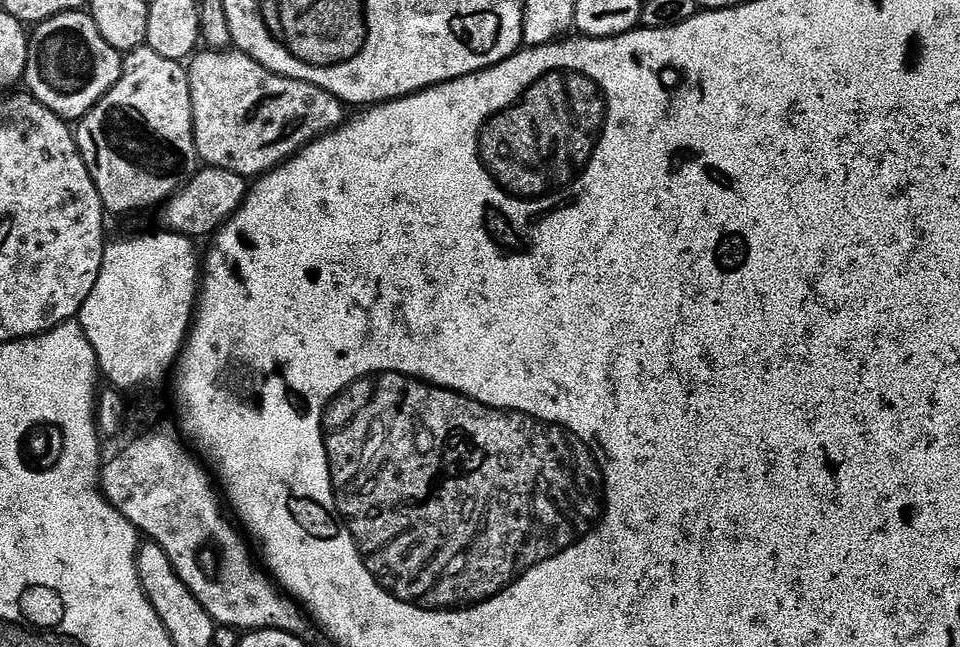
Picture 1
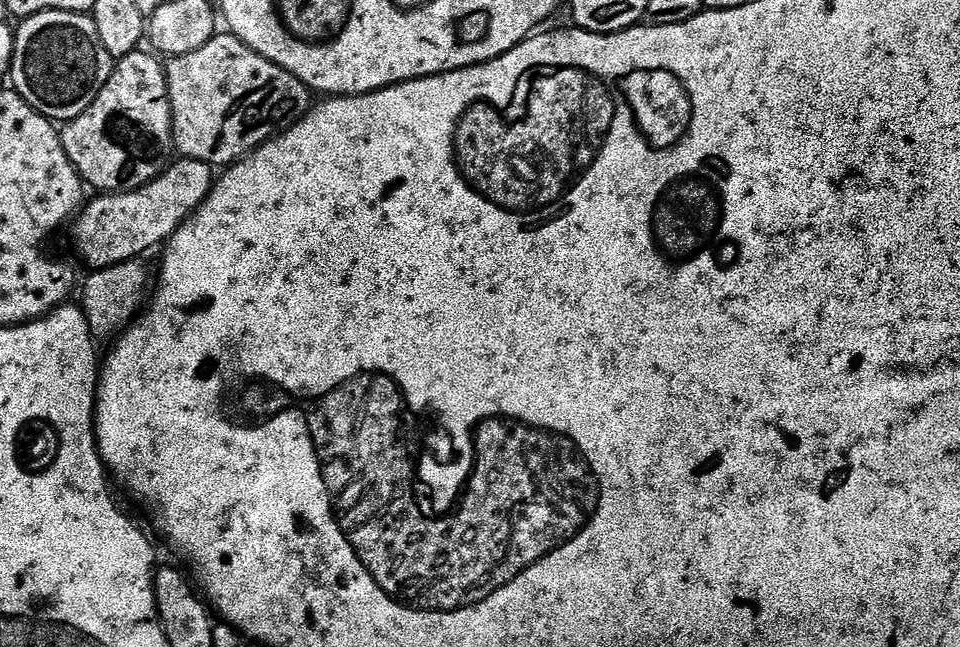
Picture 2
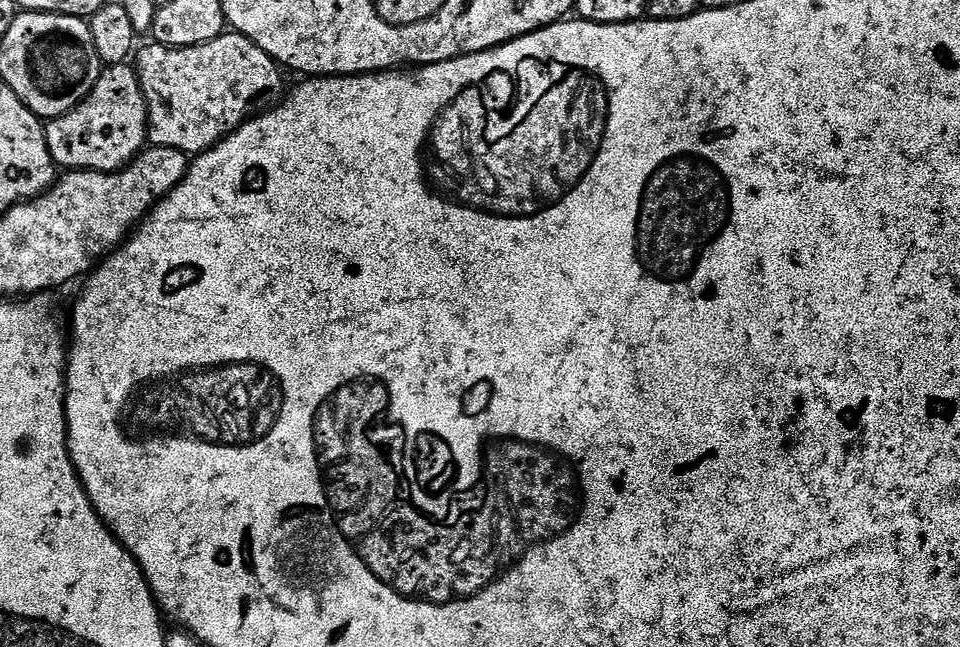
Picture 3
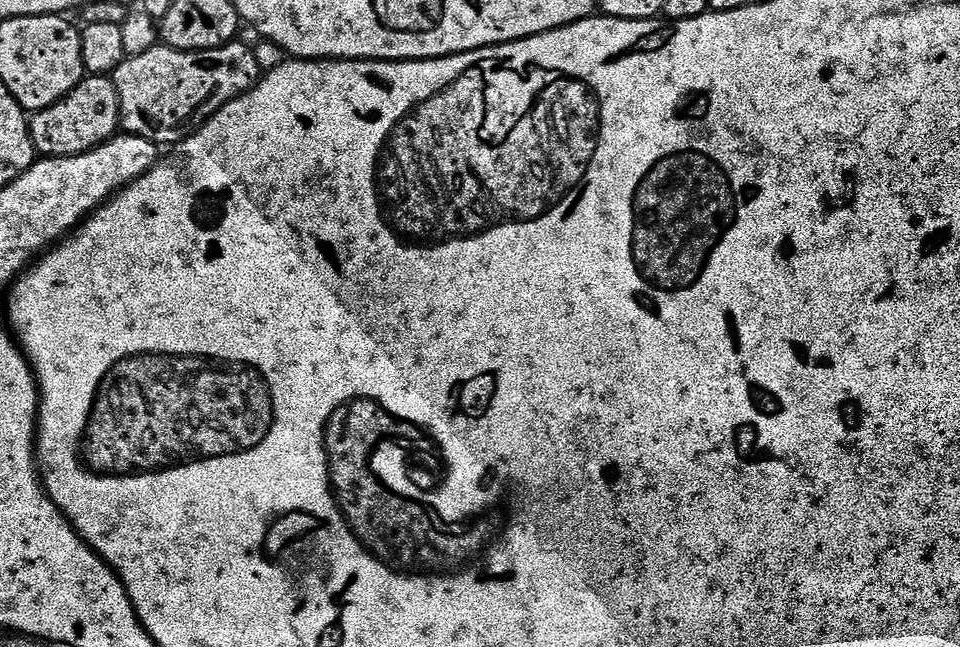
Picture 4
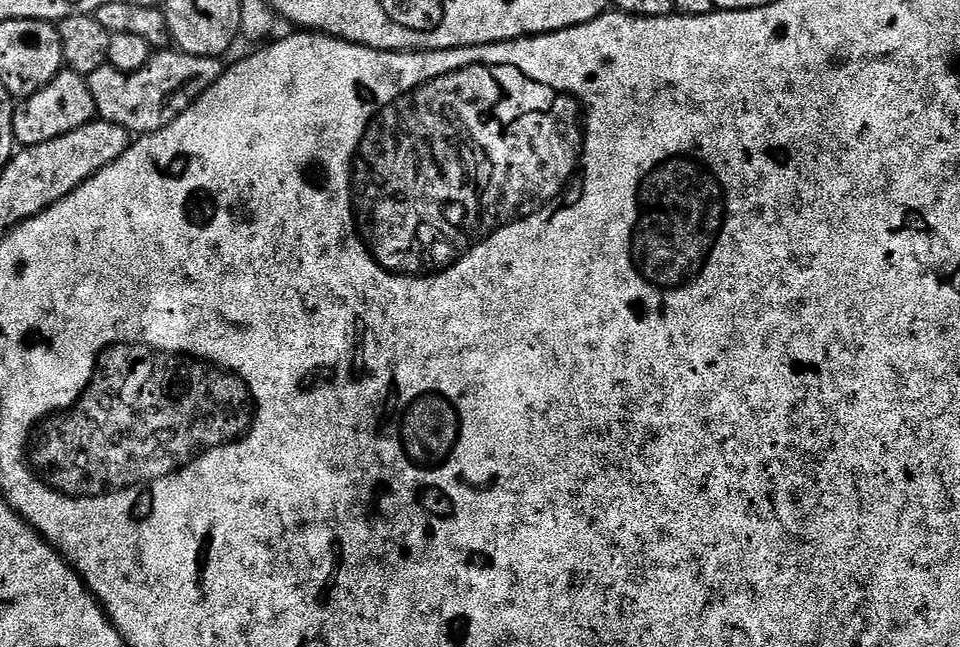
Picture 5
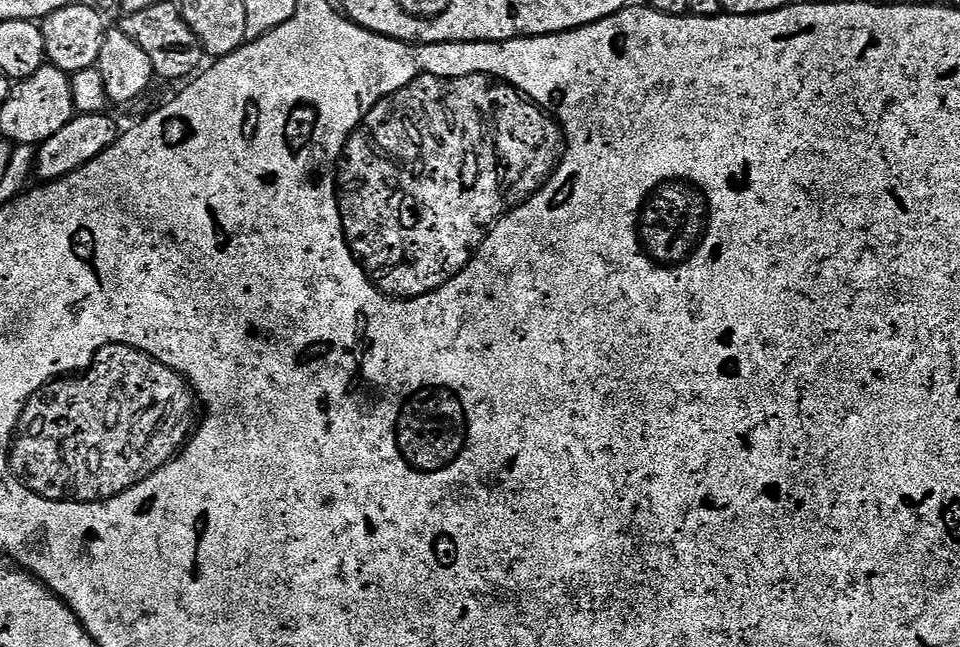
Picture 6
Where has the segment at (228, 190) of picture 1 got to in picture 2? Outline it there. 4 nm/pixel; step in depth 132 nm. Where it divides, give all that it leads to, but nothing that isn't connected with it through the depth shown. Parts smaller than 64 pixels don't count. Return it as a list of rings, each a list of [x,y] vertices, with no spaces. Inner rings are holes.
[[[180,158],[164,171],[159,178],[152,180],[142,188],[96,194],[96,197],[85,203],[82,211],[75,217],[76,244],[84,255],[84,260],[89,264],[89,269],[99,270],[112,268],[116,264],[127,264],[135,261],[136,256],[148,252],[151,248],[159,249],[161,245],[171,238],[180,225],[200,207],[200,203],[208,197],[214,183],[213,165],[203,160],[189,160]]]

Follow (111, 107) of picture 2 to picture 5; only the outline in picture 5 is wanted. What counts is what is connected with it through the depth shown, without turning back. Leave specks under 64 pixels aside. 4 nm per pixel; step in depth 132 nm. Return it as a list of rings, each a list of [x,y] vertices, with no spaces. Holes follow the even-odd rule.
[[[61,70],[53,80],[46,82],[46,86],[42,86],[42,90],[38,90],[38,94],[30,94],[19,101],[12,109],[12,117],[16,143],[26,148],[42,146],[42,142],[50,142],[50,138],[62,138],[62,134],[70,134],[70,130],[86,126],[97,119],[87,76],[80,76],[71,70]]]

